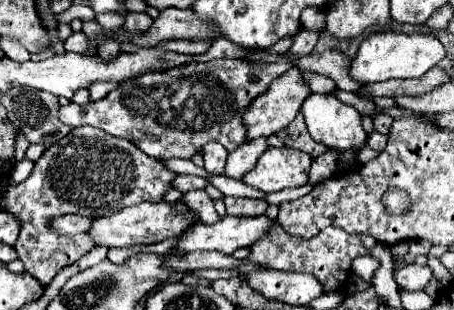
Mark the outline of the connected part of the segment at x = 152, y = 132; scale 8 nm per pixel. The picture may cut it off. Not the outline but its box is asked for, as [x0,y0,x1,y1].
[57,29,319,161]

